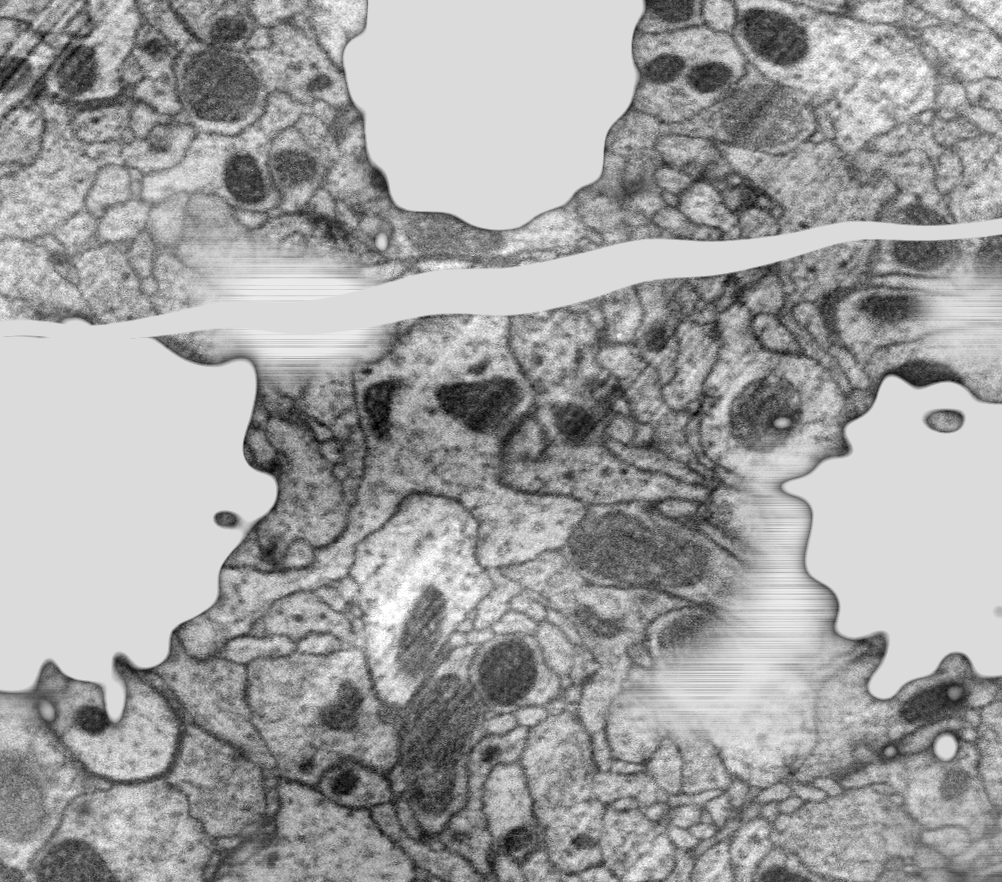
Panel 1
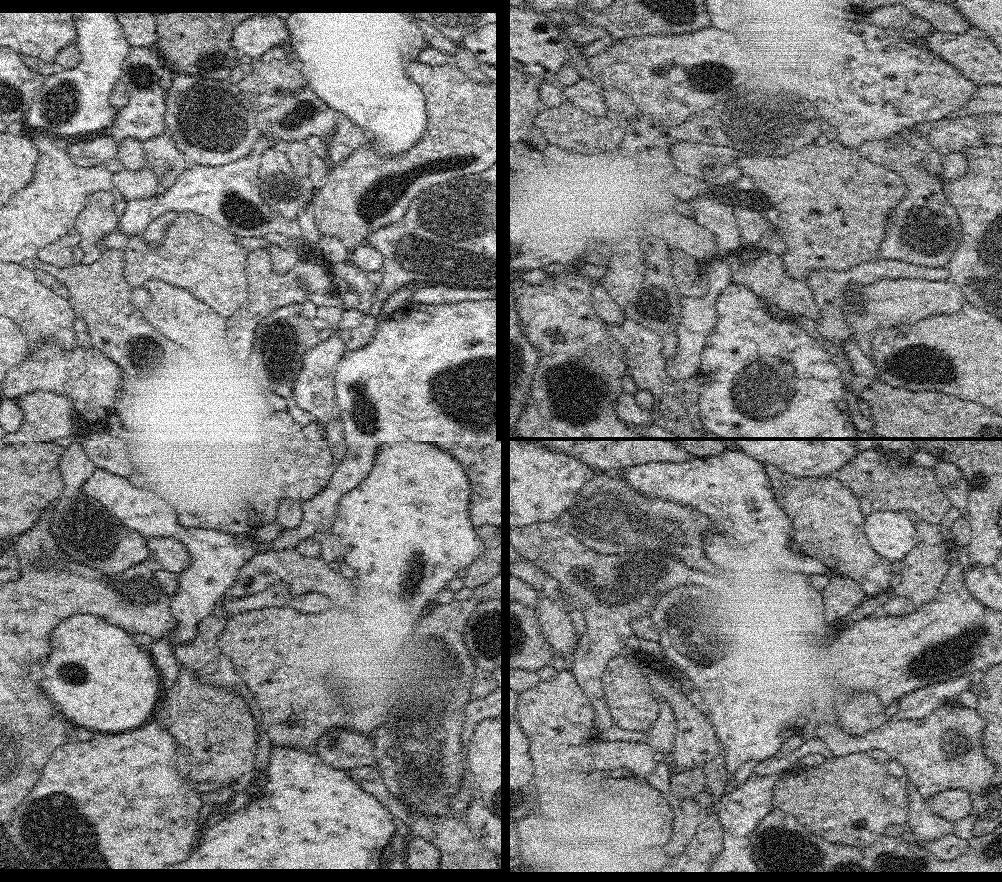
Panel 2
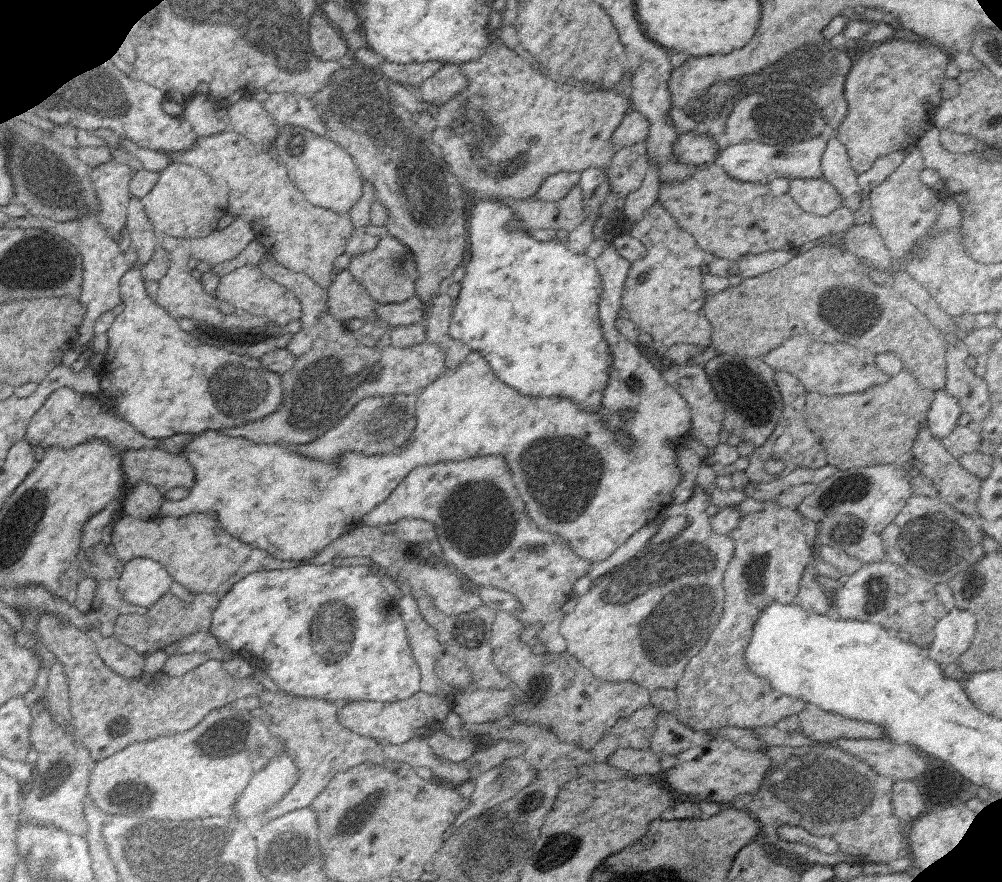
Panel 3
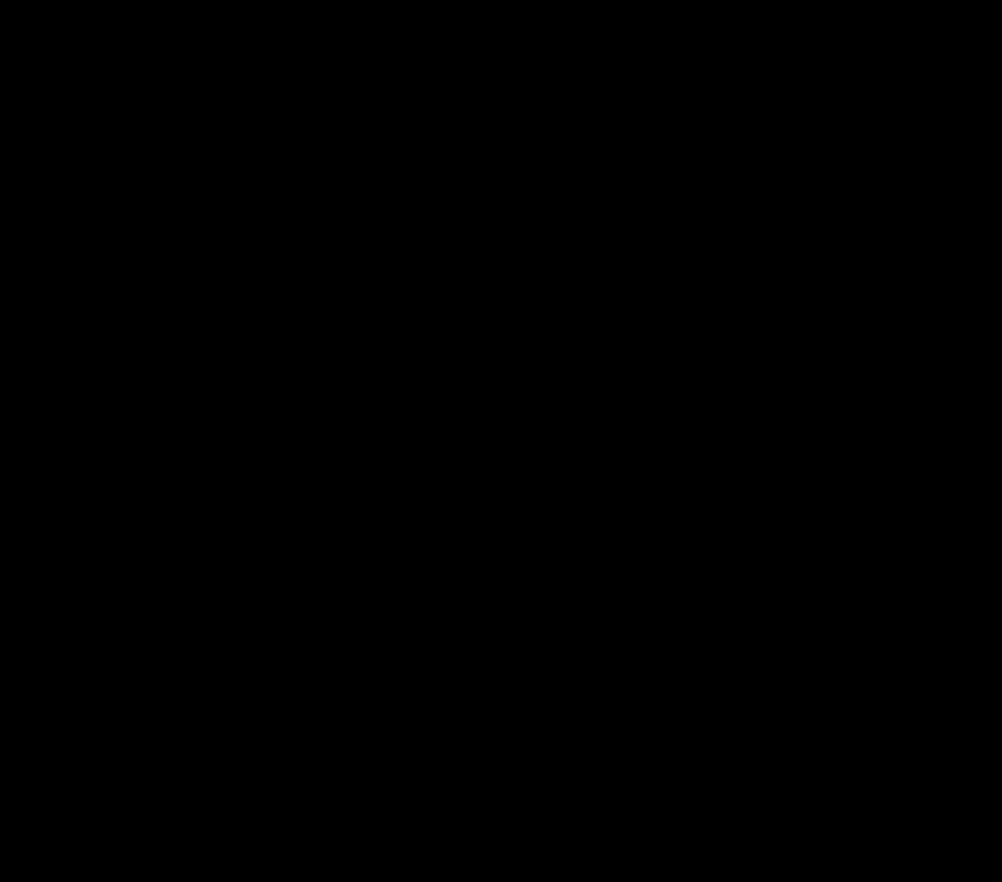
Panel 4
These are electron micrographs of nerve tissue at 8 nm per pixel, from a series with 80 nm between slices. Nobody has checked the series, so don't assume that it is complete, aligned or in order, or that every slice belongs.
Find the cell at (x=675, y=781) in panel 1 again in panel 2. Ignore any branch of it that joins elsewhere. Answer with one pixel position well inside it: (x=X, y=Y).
(x=660, y=737)

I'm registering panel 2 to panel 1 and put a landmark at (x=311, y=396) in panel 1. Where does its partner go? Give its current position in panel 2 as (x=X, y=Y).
(x=304, y=390)

